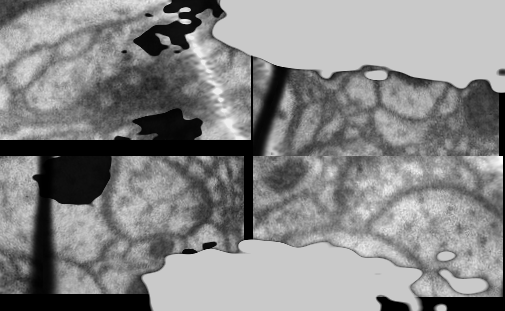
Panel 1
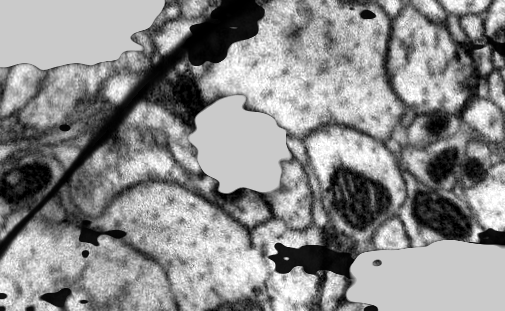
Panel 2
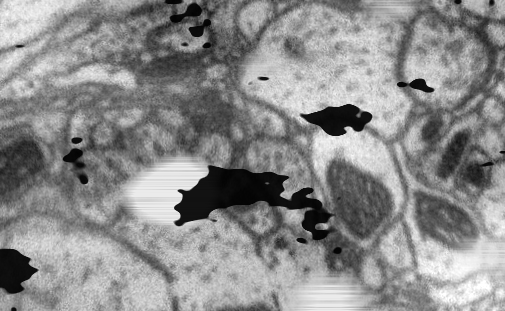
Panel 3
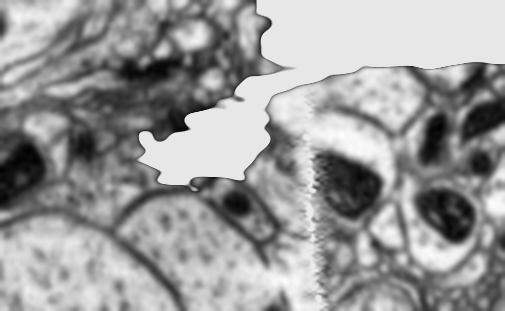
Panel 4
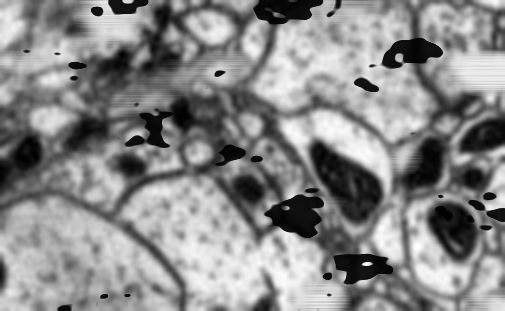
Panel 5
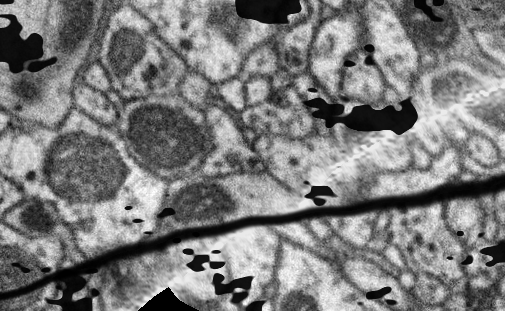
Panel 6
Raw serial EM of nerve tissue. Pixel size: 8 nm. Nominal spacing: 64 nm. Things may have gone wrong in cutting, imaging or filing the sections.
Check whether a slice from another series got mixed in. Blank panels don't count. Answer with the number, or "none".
6

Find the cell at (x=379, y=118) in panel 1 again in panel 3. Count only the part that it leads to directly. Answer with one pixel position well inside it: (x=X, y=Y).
(x=470, y=292)

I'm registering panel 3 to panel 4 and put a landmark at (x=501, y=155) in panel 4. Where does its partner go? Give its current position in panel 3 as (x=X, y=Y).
(x=493, y=170)

